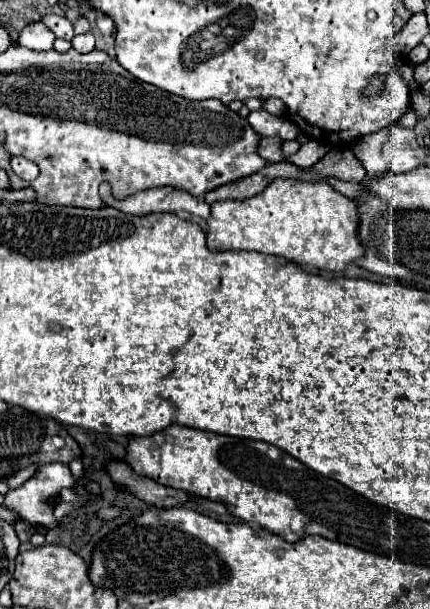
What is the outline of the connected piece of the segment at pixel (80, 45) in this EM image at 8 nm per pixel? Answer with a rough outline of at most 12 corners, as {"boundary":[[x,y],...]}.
{"boundary":[[91,32],[71,40],[77,52],[91,52],[95,38]]}

